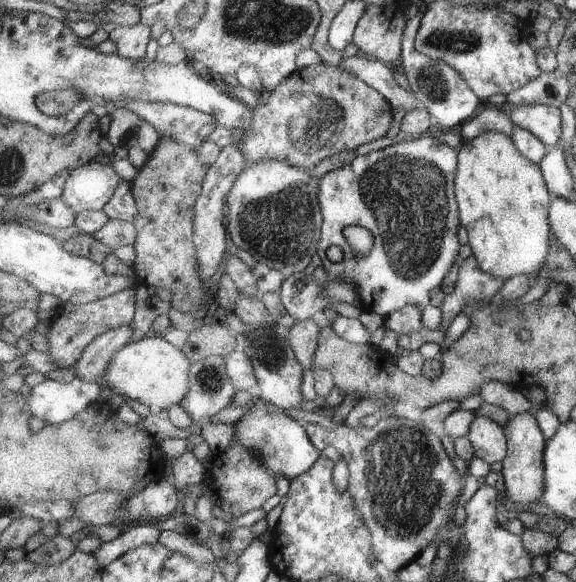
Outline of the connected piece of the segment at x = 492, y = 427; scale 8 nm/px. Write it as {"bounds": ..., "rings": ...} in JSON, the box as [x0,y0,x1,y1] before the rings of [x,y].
{"bounds":[468,416,506,464],"rings":[[[476,416],[470,427],[468,440],[473,444],[475,455],[488,464],[506,458],[506,433],[504,426],[485,416]]]}

